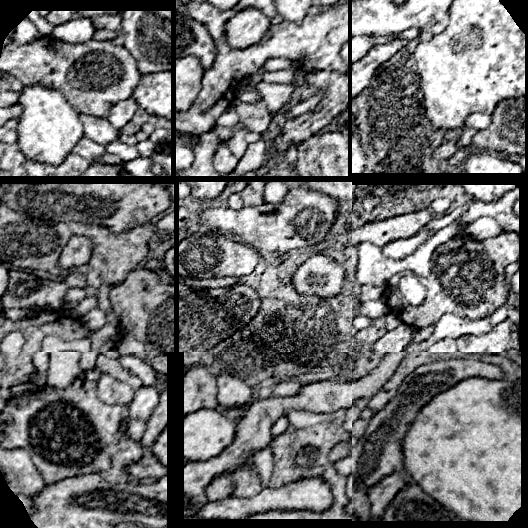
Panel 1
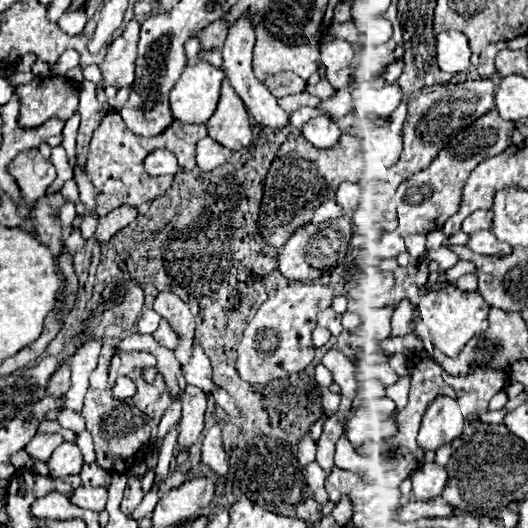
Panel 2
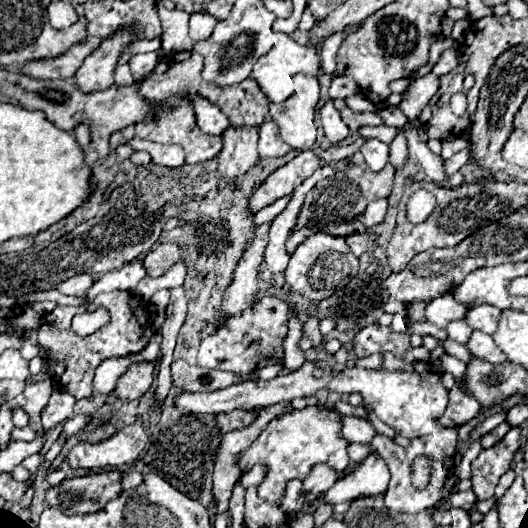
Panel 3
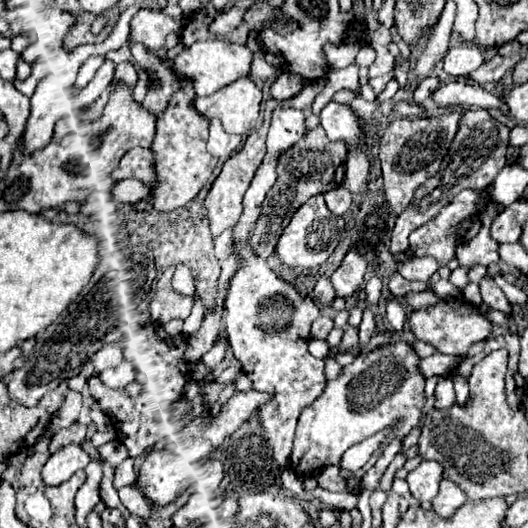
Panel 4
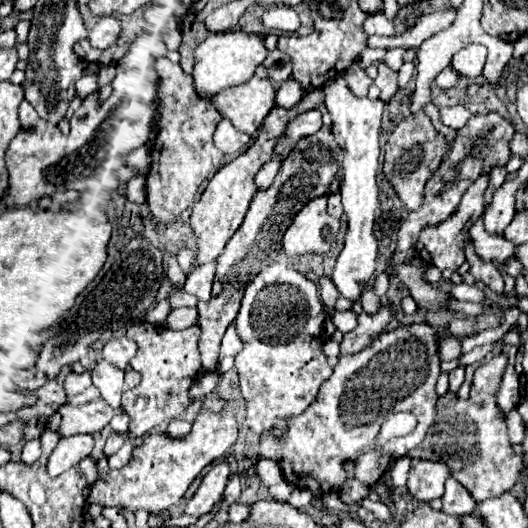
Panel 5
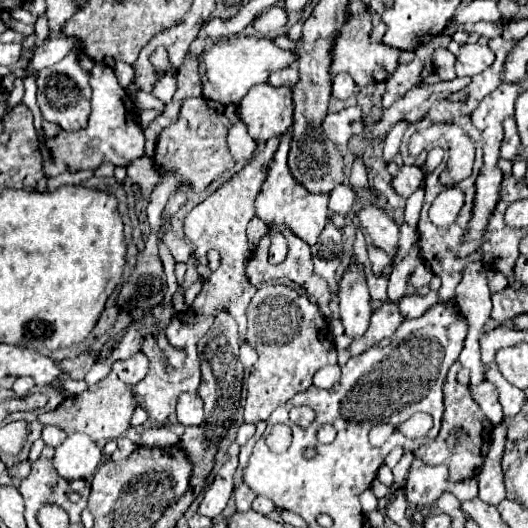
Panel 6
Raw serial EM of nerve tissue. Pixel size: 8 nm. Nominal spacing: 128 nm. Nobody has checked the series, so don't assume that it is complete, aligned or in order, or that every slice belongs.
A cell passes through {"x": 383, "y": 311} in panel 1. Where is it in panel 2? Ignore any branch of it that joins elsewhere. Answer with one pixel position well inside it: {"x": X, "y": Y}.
{"x": 166, "y": 336}

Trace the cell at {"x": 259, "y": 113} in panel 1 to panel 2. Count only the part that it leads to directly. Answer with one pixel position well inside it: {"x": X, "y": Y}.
{"x": 389, "y": 377}

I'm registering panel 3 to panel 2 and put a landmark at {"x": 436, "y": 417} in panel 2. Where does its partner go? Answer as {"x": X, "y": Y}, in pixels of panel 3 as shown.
{"x": 362, "y": 476}

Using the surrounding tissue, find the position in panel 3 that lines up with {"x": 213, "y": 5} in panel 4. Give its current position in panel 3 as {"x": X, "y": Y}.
{"x": 317, "y": 3}

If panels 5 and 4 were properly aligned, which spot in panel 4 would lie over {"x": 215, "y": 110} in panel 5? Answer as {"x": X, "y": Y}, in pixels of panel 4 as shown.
{"x": 212, "y": 111}

